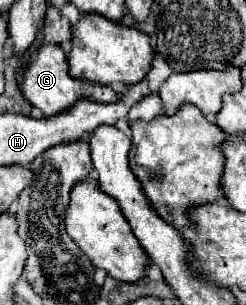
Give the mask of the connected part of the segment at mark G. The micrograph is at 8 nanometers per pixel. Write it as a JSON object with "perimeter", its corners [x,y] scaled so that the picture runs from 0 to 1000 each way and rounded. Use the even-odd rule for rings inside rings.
{"perimeter":[[[183,141],[159,154],[150,187],[102,213],[69,266],[93,318],[134,351],[159,351],[175,377],[224,377],[224,364],[256,364],[256,351],[289,351],[289,338],[305,338],[305,325],[337,311],[337,266],[297,259],[272,239],[272,174],[256,174],[232,148],[207,148],[207,141]]]}

